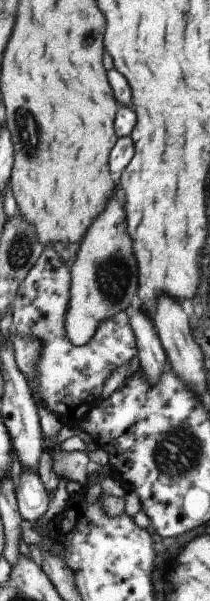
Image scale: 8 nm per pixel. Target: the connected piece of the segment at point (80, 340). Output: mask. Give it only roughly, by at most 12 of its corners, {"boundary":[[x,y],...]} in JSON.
{"boundary":[[118,192],[72,261],[66,334],[89,344],[138,294]]}

